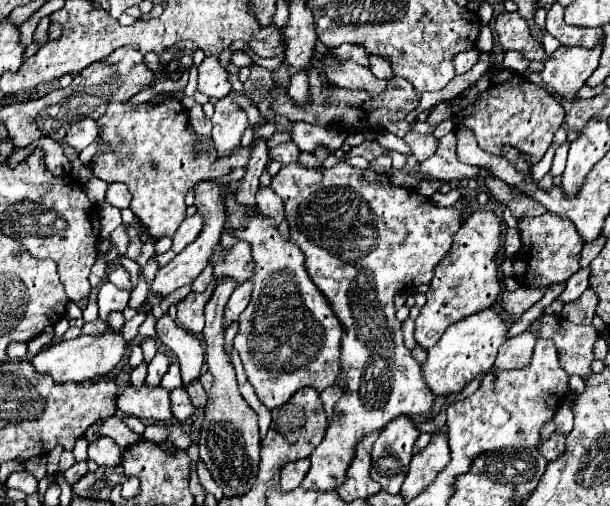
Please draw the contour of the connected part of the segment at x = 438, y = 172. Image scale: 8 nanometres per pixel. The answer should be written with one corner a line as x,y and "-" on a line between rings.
448,133
446,137
440,139
438,143
438,151
426,159
424,163
420,163
420,173
428,179
436,179
436,181
458,181
458,179
472,179
480,173
478,167
472,165
462,165
456,157
456,135

